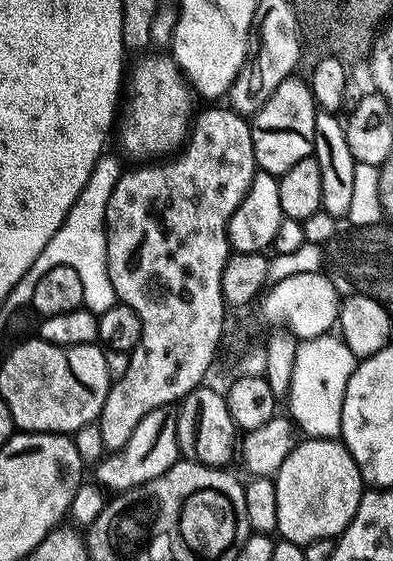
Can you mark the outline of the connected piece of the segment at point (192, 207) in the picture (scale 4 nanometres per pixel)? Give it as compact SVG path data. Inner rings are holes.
M222 104L211 105L214 106L211 110L206 110L203 114L201 111L193 119L188 141L183 145L177 156L171 157L161 164L143 165L146 166L143 170L127 169L120 176L116 188L112 188L112 197L108 199L108 212L106 213L108 276L112 280L112 288L116 288L118 302L131 306L140 316L142 324L140 344L136 344L136 348L130 351L128 372L124 372L124 376L113 379L108 396L104 400L104 408L98 414L97 424L100 428L100 436L104 439L104 448L108 452L124 448L124 444L128 444L128 436L132 436L132 432L136 432L136 424L140 424L140 420L144 420L144 416L148 416L148 412L170 408L170 405L173 407L175 404L181 403L182 399L195 390L197 386L203 385L205 378L202 377L209 372L210 365L213 364L214 357L218 354L218 345L222 342L222 325L225 324L226 313L228 313L228 307L222 300L222 273L224 272L224 264L230 259L232 253L230 241L226 238L226 229L230 223L232 212L236 212L240 200L244 200L244 196L252 184L256 167L254 165L250 122L243 115L236 113L235 110L231 110L225 105L222 105L223 107L218 105Z

